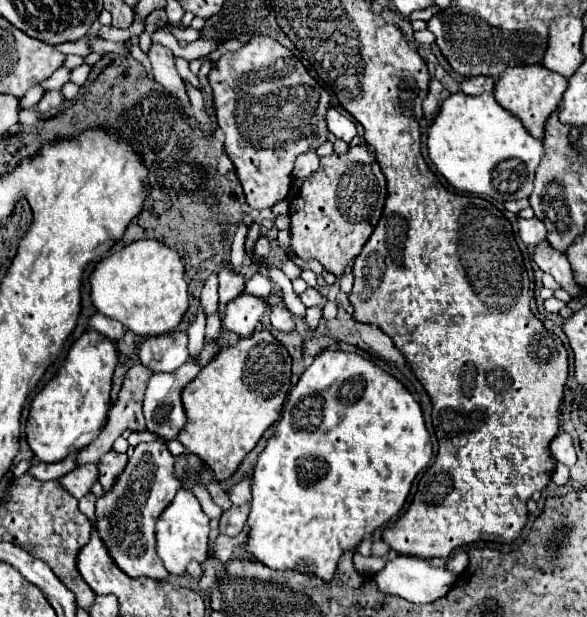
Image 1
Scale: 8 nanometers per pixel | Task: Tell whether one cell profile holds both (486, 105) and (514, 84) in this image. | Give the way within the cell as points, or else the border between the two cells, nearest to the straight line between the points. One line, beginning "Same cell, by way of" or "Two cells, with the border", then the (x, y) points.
Two cells, with the border (493, 92), (496, 102), (516, 116), (530, 136), (533, 136), (536, 140), (541, 140)

